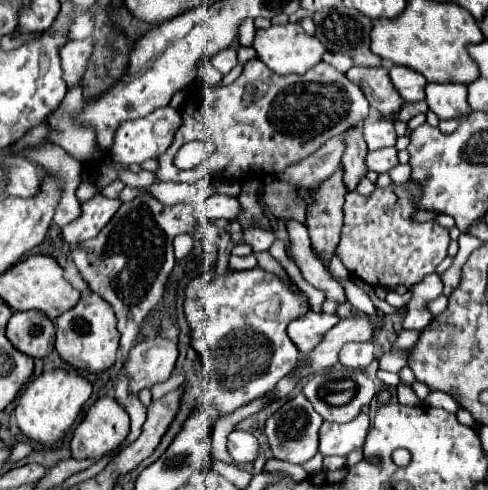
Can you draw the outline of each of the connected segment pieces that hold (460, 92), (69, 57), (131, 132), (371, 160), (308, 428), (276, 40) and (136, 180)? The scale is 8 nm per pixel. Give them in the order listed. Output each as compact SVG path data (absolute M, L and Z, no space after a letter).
M427 83L425 101L439 119L451 119L469 113L467 85L461 83Z
M83 39L83 41L71 41L65 47L61 47L61 63L63 63L63 79L67 87L75 85L81 81L83 71L87 67L87 59L91 55L93 41Z
M171 107L155 109L147 117L121 123L119 129L117 129L117 133L115 133L115 143L111 147L111 157L115 161L119 161L119 163L125 163L125 165L143 163L147 159L157 159L173 143L173 135L177 133L177 127L181 127L181 115L179 115L179 111L175 111Z
M387 147L379 151L369 151L367 155L367 167L377 173L389 173L395 165L399 165L397 159L397 147Z
M303 393L289 399L283 407L279 407L265 421L265 435L269 439L273 457L289 461L293 465L301 465L301 463L309 461L317 453L317 447L319 447L319 427L321 427L321 423L323 423L323 419L317 415L317 411L313 411L311 403L305 399Z
M285 23L285 25L271 25L265 31L257 31L257 37L253 41L253 47L257 51L257 57L277 75L303 75L305 71L309 71L311 67L315 67L317 63L323 61L325 55L325 45L317 39L311 37L303 31L303 27L299 23Z
M122 171L119 173L119 179L123 179L129 187L149 187L149 185L155 185L159 183L157 175L151 173L151 171L141 171L141 173L127 173L127 171Z

